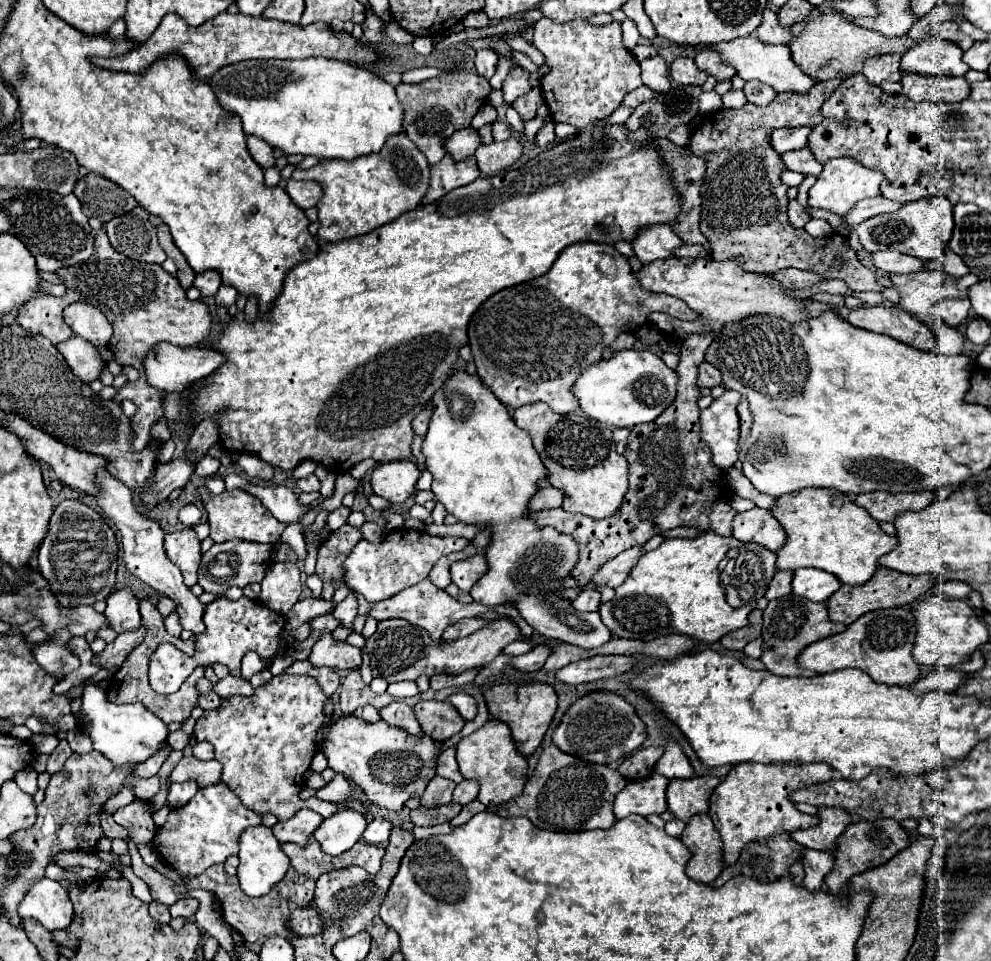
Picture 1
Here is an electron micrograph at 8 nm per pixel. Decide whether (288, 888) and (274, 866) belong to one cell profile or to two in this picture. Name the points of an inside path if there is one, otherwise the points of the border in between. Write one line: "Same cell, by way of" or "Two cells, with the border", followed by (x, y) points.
Two cells, with the border (269, 894), (272, 888), (275, 888), (276, 884), (279, 884), (284, 879), (284, 876), (286, 876), (290, 869), (290, 857), (286, 856), (282, 848)

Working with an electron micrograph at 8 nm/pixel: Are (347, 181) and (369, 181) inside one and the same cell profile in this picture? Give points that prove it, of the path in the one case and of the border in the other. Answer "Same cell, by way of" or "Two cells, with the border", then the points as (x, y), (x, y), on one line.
Same cell, by way of (356, 184)

